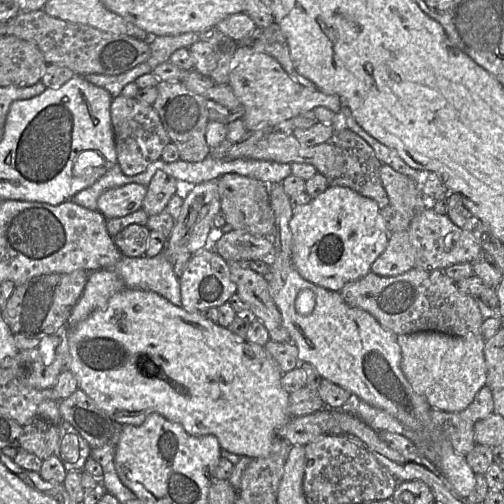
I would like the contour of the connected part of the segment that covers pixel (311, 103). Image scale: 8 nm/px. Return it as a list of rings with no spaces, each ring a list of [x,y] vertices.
[[[239,46],[232,58],[228,85],[245,108],[242,119],[247,131],[263,127],[280,129],[293,117],[316,107],[323,106],[337,114],[342,106],[338,95],[301,85],[286,73],[275,58],[246,46]]]

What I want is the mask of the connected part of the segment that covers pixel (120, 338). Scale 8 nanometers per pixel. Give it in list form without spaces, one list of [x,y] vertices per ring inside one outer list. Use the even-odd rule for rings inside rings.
[[[137,288],[123,289],[113,295],[103,308],[94,311],[86,319],[68,329],[67,339],[69,346],[67,369],[74,374],[79,388],[115,423],[141,425],[150,414],[159,413],[168,420],[179,423],[190,435],[214,435],[223,449],[239,456],[258,458],[266,457],[271,453],[278,430],[292,418],[289,413],[289,394],[281,385],[283,373],[264,346],[241,339],[227,327],[202,317],[199,312],[188,312],[156,292]]]

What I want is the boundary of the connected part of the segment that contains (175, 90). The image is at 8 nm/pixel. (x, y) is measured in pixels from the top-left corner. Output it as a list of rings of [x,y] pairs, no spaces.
[[[160,81],[157,85],[158,95],[153,108],[171,140],[179,150],[180,159],[187,162],[204,160],[211,151],[205,140],[209,121],[203,95],[188,90],[181,81]]]

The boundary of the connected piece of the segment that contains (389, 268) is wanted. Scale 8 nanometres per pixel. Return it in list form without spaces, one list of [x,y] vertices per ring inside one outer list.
[[[407,230],[390,232],[386,249],[371,265],[371,271],[384,277],[398,276],[415,267],[414,250]]]

